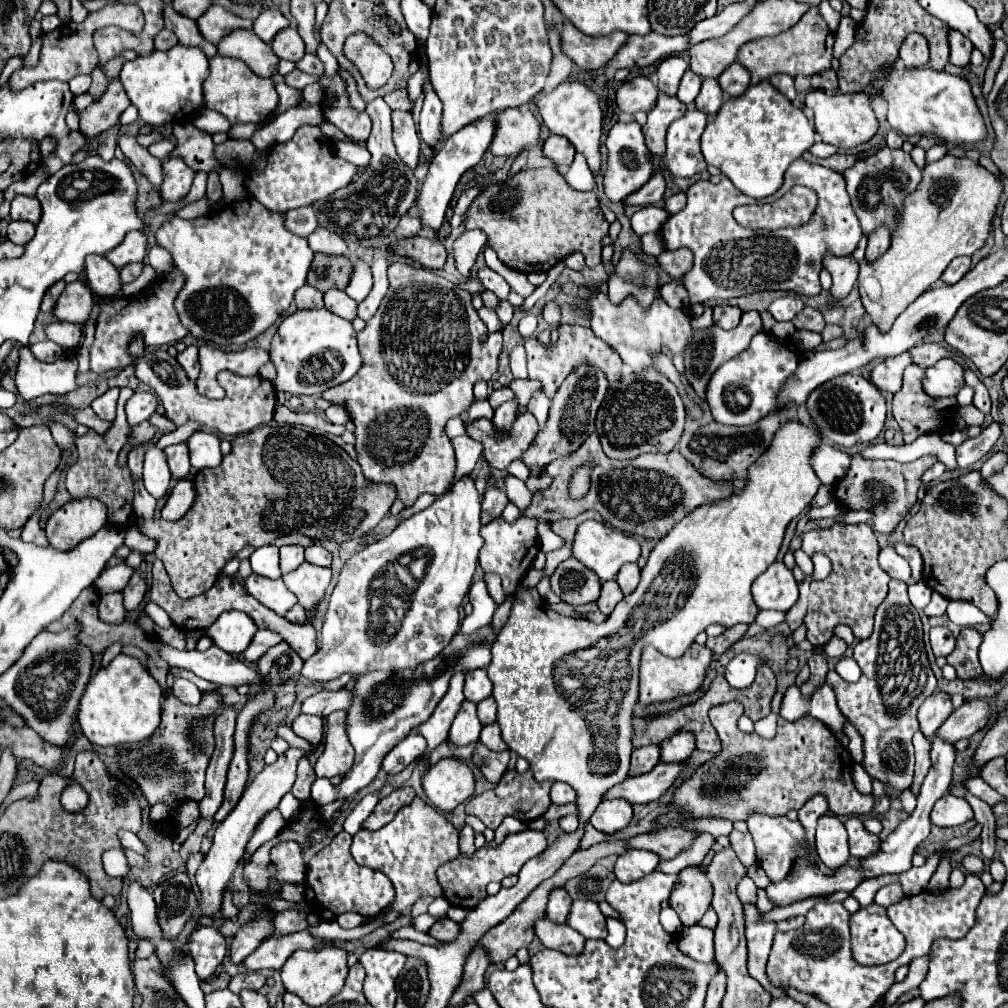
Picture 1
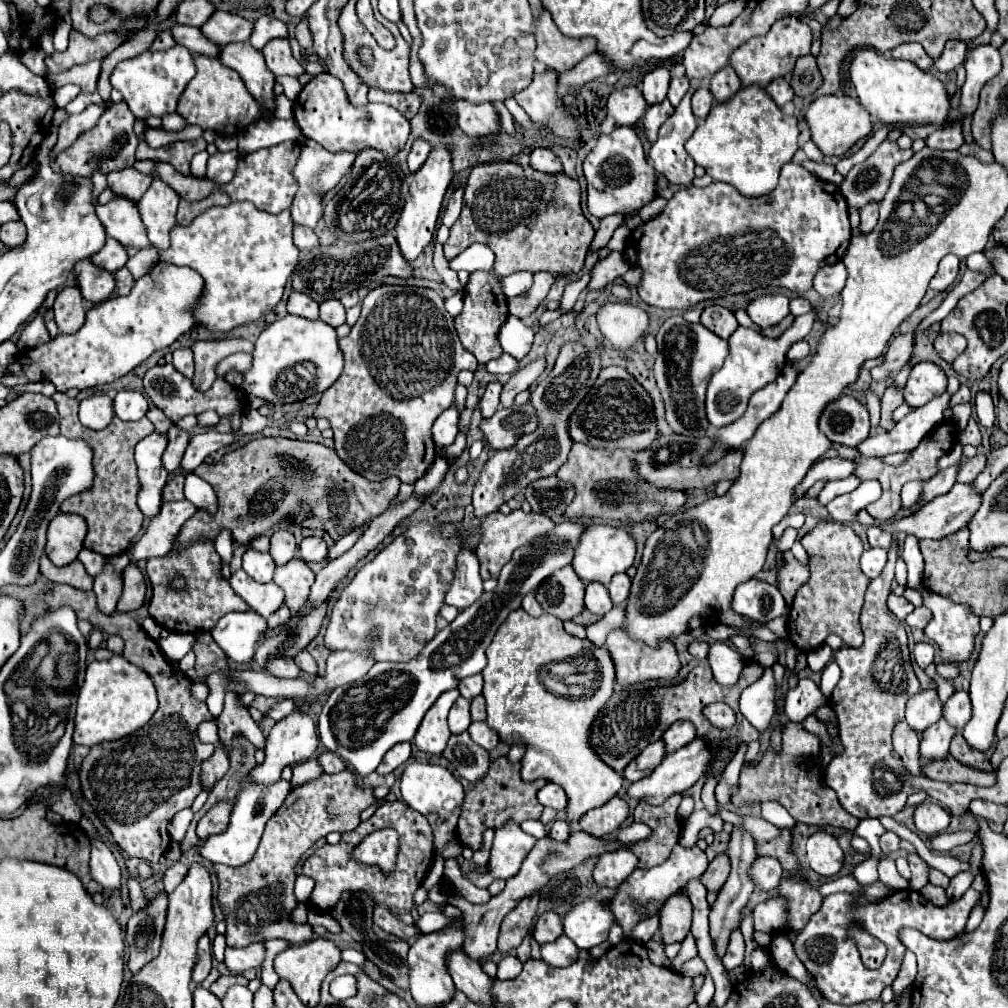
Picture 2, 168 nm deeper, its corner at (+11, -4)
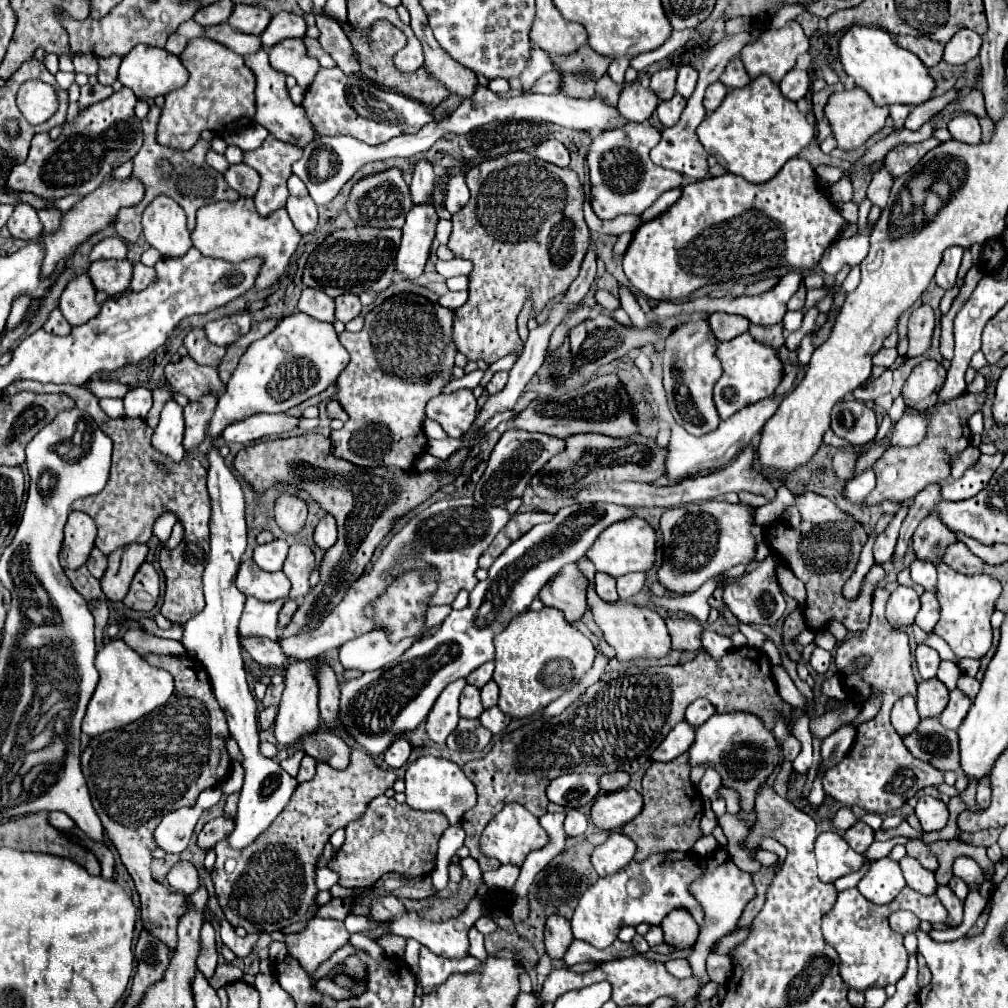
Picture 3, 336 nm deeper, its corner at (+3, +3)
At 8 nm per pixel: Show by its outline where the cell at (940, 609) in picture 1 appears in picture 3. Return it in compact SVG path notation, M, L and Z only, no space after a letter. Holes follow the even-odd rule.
M924 593L924 595L920 597L920 601L922 601L922 607L920 607L914 623L916 623L920 629L924 629L924 631L930 633L930 631L934 629L936 621L938 621L938 617L940 617L940 607L938 607L938 601L936 601L934 593Z

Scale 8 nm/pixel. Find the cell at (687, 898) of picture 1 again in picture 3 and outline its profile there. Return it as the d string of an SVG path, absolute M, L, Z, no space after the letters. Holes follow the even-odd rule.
M674 909L672 913L668 913L664 917L664 921L660 923L660 927L664 931L666 943L674 945L676 949L692 947L696 943L698 933L700 933L698 923L694 921L694 917L686 909Z

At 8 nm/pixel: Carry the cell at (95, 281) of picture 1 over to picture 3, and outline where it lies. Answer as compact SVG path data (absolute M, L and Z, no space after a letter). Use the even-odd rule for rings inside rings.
M104 259L90 263L88 277L92 279L92 285L96 291L104 291L108 297L122 295L130 287L132 279L132 263L130 261L116 261L116 259Z

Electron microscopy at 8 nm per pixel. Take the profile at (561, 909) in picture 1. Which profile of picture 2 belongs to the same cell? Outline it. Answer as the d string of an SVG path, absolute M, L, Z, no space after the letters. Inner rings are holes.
M544 912L538 918L532 936L538 944L548 944L548 942L560 938L562 936L562 918L556 916L554 912Z

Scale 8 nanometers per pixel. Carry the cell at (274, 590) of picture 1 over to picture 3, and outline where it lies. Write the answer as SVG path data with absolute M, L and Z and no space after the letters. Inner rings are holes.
M252 559L242 561L236 577L236 585L246 597L250 595L260 601L286 599L290 593L290 581L282 571L268 573L260 569Z

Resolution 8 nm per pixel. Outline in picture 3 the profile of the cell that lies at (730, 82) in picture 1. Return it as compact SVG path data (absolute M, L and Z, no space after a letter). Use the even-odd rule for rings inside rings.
M734 57L728 67L724 69L724 73L720 75L720 81L728 87L728 89L736 89L736 87L744 87L750 83L750 77L742 65L742 61L738 57Z

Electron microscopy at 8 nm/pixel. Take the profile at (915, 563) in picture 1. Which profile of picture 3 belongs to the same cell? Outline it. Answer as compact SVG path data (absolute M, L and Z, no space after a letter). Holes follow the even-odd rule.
M938 565L938 583L934 587L934 595L940 603L940 621L936 623L934 631L942 637L956 657L972 657L980 659L988 653L992 645L992 627L990 615L994 613L994 603L1002 591L1002 585L988 577L988 575L962 575L950 569L948 565Z

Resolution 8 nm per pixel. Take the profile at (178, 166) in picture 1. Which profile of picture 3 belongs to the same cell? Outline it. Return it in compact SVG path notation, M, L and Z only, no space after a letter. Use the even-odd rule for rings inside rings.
M158 195L144 209L142 227L146 241L158 249L162 257L180 257L192 247L184 209L180 209L172 197Z

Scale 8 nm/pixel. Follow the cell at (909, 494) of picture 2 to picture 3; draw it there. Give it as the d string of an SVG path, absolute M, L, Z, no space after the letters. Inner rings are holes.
M904 505L904 509L900 509L900 513L896 513L896 517L890 521L886 531L876 537L876 545L874 545L876 563L886 563L892 557L894 547L896 547L896 539L898 539L898 531L900 531L900 523L904 521L904 517L908 513L908 507L910 505Z

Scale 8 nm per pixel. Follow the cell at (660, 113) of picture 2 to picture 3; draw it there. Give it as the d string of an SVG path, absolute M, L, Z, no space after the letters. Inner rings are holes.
M676 93L672 99L668 99L668 101L660 101L660 105L658 105L658 109L656 109L660 123L662 123L664 127L676 125L678 119L680 119L680 113L682 113L682 109L684 109L684 105L686 105L686 99L680 97L678 93Z

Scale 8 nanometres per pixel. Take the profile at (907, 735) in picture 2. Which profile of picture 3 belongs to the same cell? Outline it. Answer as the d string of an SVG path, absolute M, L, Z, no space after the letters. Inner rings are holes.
M902 697L900 701L894 703L892 707L892 727L896 729L896 733L900 737L904 737L904 733L912 733L912 729L916 729L916 725L920 723L920 715L916 711L916 701L914 697Z

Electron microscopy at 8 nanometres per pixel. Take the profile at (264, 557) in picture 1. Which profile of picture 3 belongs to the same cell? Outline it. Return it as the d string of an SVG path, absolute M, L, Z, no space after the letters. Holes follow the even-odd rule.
M276 539L266 545L256 545L254 549L254 561L264 571L280 571L286 555L288 555L288 543L284 539Z

